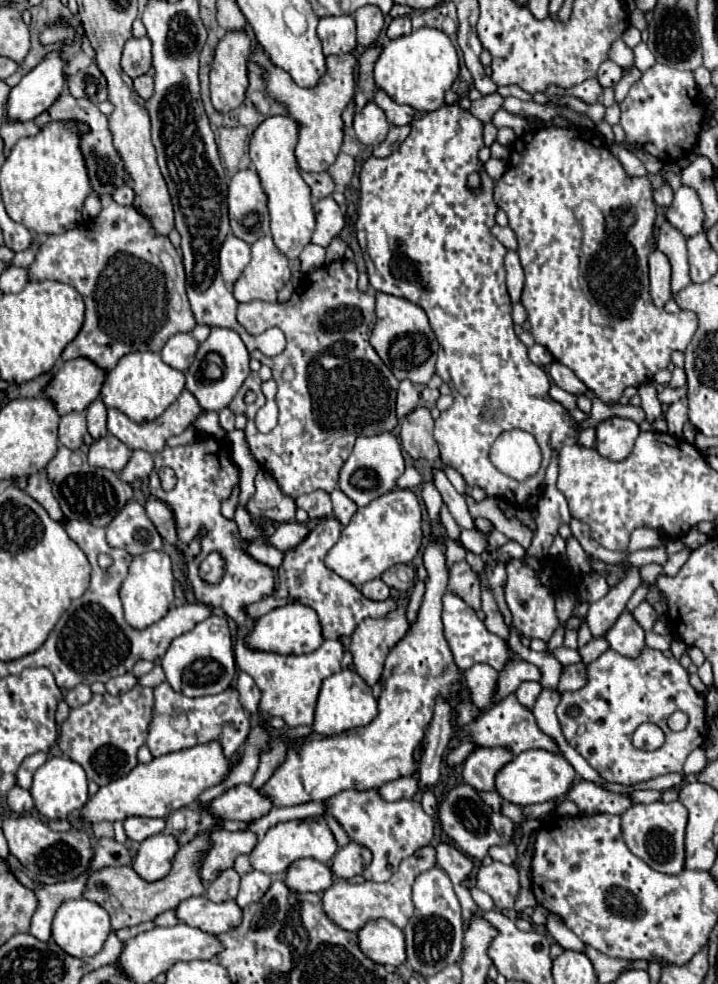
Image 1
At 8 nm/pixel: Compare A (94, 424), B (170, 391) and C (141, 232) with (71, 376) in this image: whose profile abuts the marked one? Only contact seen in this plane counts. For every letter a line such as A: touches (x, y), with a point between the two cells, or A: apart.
A: touches (90, 403)
B: touches (103, 384)
C: touches (86, 358)

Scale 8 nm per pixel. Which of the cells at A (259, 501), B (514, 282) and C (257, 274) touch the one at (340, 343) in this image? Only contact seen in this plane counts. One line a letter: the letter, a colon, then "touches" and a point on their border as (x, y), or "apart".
A: touches (277, 484)
B: apart
C: touches (259, 300)

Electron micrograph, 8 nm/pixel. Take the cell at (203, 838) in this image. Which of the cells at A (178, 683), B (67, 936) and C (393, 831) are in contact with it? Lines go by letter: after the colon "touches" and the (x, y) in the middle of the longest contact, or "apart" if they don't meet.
A: apart
B: touches (102, 908)
C: apart

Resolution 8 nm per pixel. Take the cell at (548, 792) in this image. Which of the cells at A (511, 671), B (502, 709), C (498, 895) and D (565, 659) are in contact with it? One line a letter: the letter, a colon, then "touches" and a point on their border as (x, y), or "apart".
A: apart
B: touches (537, 748)
C: apart
D: apart

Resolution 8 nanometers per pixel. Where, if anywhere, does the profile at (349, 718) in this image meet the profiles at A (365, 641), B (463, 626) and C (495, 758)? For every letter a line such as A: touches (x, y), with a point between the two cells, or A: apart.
A: touches (361, 676)
B: apart
C: apart

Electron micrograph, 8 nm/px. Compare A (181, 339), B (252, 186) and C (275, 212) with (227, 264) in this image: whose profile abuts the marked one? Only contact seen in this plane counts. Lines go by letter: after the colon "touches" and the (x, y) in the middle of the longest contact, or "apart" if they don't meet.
A: apart
B: touches (240, 238)
C: apart

